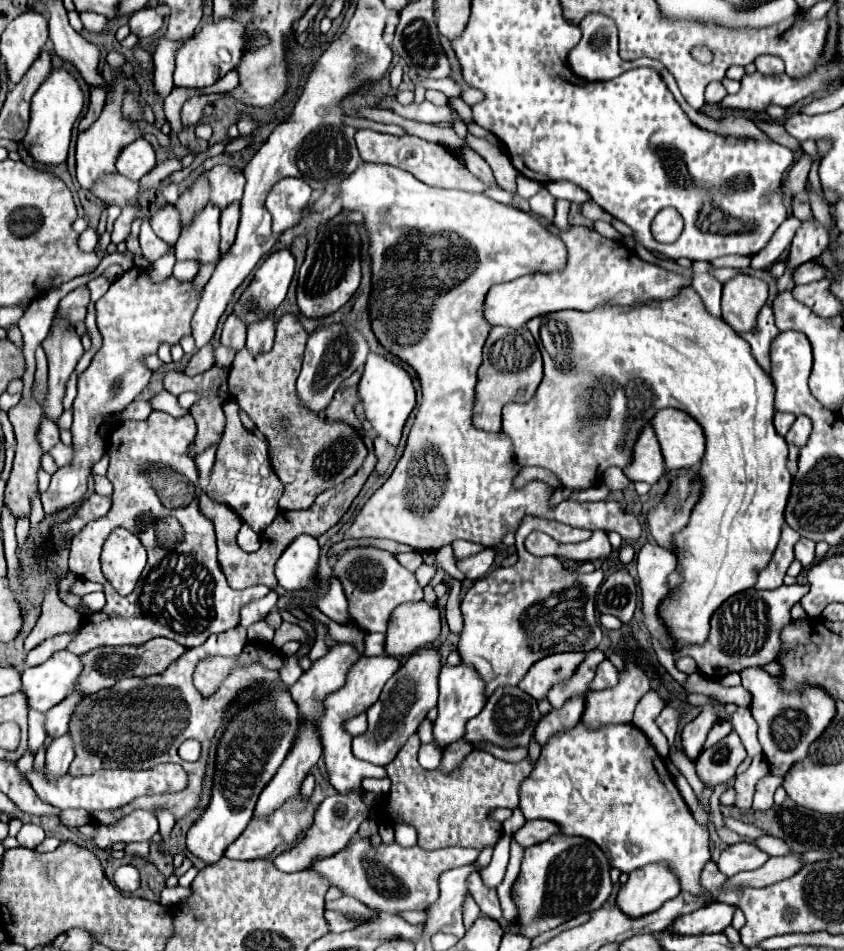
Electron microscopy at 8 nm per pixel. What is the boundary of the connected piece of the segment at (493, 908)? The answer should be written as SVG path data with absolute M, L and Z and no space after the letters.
M473 876L473 880L469 880L469 888L471 888L471 896L479 904L481 912L499 922L503 918L503 910L501 910L499 898L497 898L497 890L495 888L487 888L481 882L481 876Z

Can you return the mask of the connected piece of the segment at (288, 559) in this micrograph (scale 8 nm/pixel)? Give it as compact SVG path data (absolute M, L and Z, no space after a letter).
M297 536L275 564L275 576L285 590L315 590L319 544L313 536Z

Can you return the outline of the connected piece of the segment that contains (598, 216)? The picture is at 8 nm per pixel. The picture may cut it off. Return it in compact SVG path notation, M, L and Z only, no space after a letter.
M587 200L587 202L581 206L581 216L589 218L591 222L595 222L595 220L603 220L611 223L613 219L609 213L605 212L605 210L601 210L593 200Z

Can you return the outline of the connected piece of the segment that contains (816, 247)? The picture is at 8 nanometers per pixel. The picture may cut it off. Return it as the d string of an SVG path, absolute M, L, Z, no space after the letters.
M803 222L799 232L793 238L789 256L787 256L787 268L785 274L777 280L777 294L783 294L787 290L795 288L795 280L793 280L793 272L797 266L819 258L827 246L827 230L817 222Z

